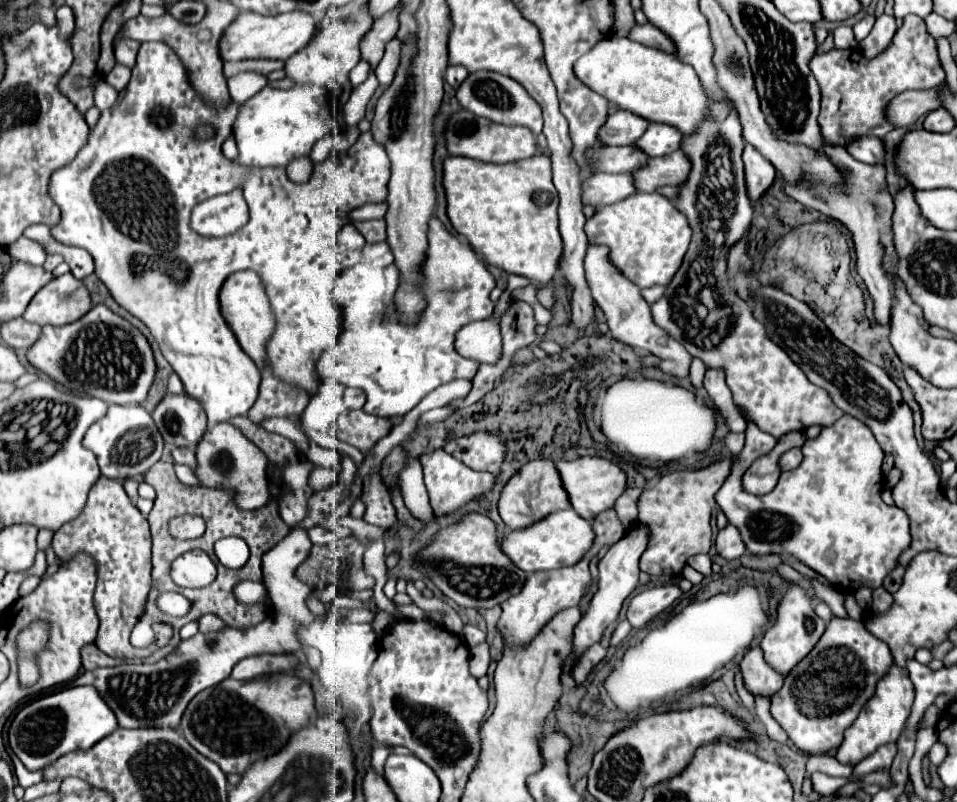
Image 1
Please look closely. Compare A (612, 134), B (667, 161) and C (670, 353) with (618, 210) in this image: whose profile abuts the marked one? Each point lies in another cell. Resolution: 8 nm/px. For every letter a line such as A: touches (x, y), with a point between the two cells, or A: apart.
A: apart
B: touches (646, 192)
C: touches (615, 265)

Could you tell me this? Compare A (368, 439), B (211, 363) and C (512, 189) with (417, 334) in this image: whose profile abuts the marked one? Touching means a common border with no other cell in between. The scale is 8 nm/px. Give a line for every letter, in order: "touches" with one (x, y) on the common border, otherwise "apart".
A: touches (374, 414)
B: touches (322, 354)
C: touches (472, 248)

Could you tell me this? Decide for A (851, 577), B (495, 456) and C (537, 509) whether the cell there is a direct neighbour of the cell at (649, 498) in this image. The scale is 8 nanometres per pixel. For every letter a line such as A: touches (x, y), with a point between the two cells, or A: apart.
A: touches (725, 481)
B: apart
C: apart

